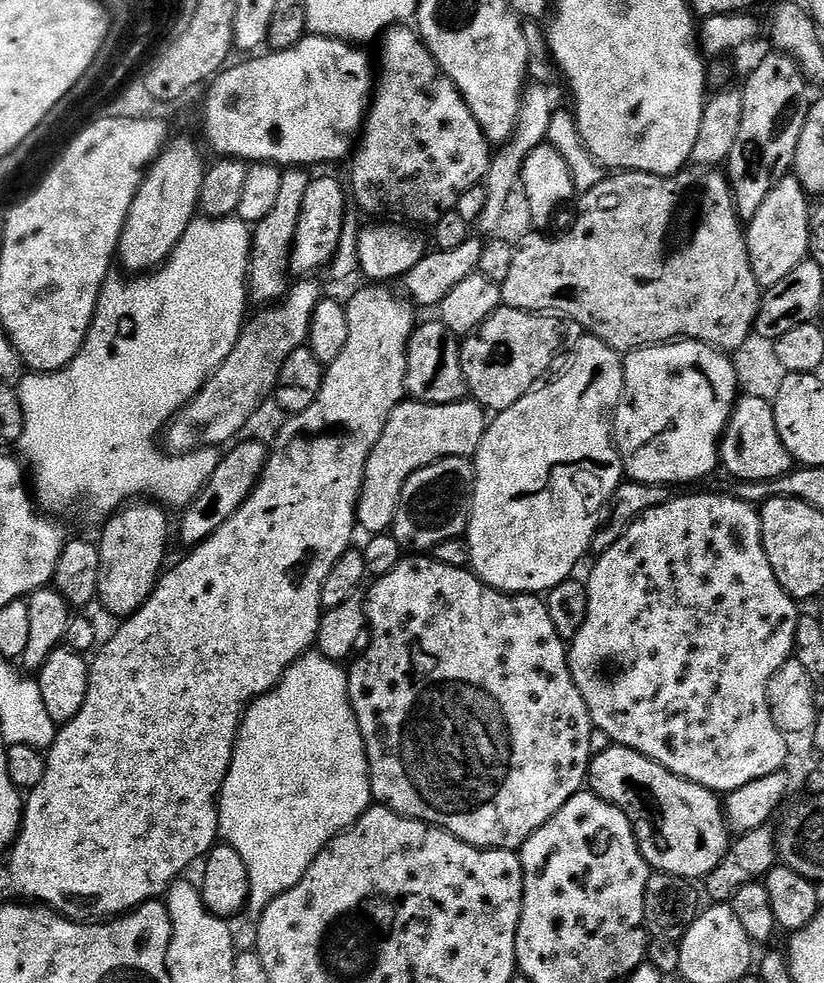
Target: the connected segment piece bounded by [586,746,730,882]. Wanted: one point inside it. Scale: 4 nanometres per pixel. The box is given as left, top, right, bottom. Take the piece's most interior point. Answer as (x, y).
(679, 827)

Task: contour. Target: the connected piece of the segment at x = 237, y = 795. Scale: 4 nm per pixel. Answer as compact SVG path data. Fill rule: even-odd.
M309 650L288 667L275 688L247 705L236 729L232 765L220 787L218 836L246 862L247 911L263 912L270 901L294 887L320 851L373 804L368 755L348 701L348 673L337 661Z

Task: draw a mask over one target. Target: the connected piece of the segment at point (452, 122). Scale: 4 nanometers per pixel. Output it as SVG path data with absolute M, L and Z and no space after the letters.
M400 22L395 26L389 28L386 32L383 33L379 37L378 45L380 44L380 64L378 60L378 75L374 80L374 99L371 101L368 115L364 121L364 125L362 127L362 131L358 136L358 143L355 145L354 151L351 153L350 161L352 160L352 188L350 184L350 196L356 199L356 204L361 208L364 212L369 212L370 215L376 216L372 218L379 218L384 222L395 222L401 226L420 226L416 224L428 224L427 226L435 225L436 220L438 218L442 218L442 214L446 214L447 212L453 211L456 207L456 203L458 202L458 198L462 194L466 194L466 190L470 190L474 185L481 183L484 177L488 174L488 168L492 165L492 157L494 155L493 145L489 144L488 139L482 134L482 128L478 126L478 122L474 122L474 114L470 114L470 108L466 106L466 102L462 98L462 94L458 90L456 86L454 86L454 82L450 79L449 76L438 66L438 62L435 58L430 54L430 50L428 49L427 44L424 43L423 40L420 39L419 31L415 27L409 26L407 23Z

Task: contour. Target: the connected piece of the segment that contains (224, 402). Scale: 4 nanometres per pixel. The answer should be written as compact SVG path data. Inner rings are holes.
M312 278L297 279L289 287L282 302L265 307L245 323L226 362L222 362L218 370L214 370L214 374L200 387L196 397L168 421L162 433L162 444L169 453L216 448L220 444L228 446L241 435L239 432L247 426L248 419L263 406L264 399L267 396L269 399L275 393L282 362L286 362L286 358L290 358L294 350L305 347L312 311L322 298L322 292L314 281Z

